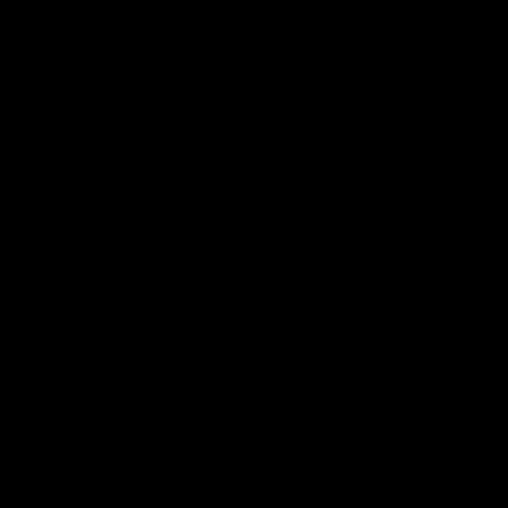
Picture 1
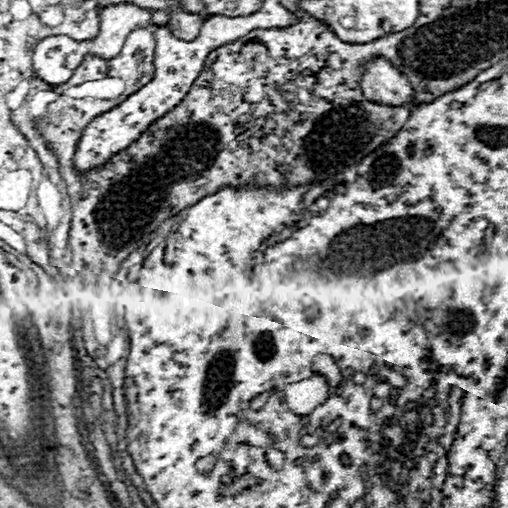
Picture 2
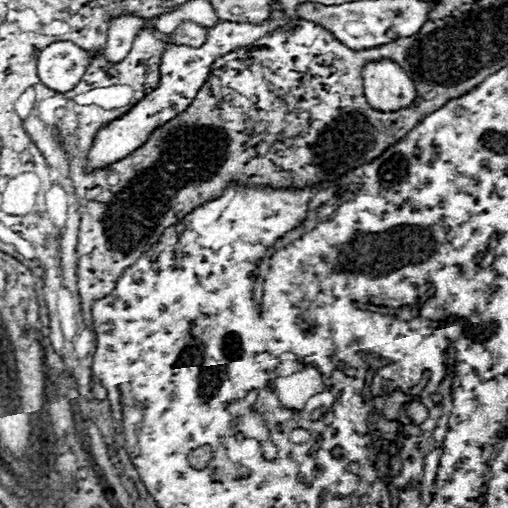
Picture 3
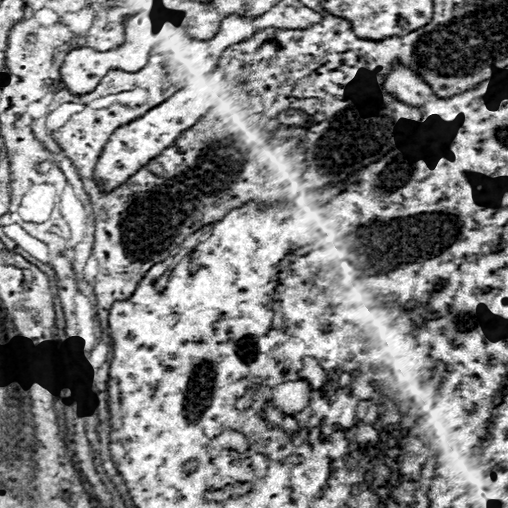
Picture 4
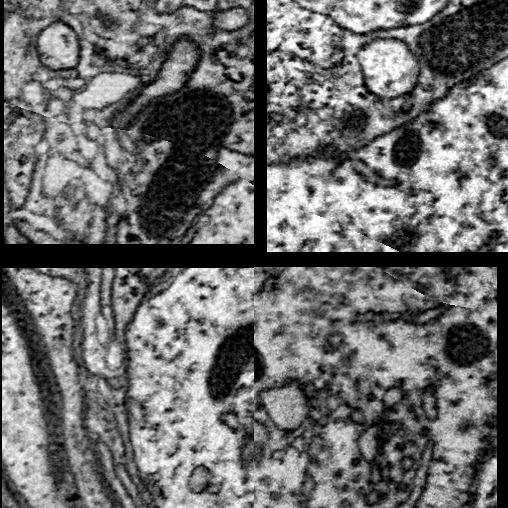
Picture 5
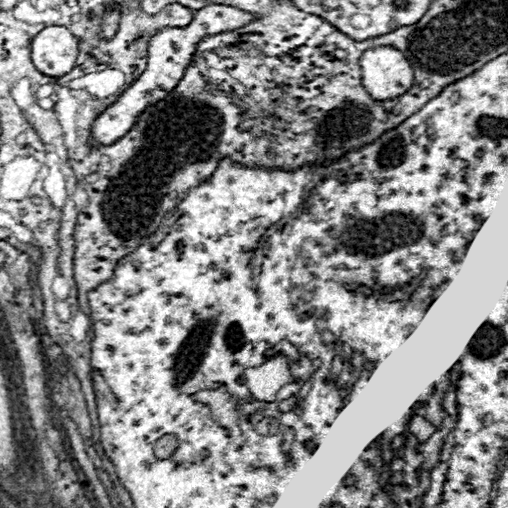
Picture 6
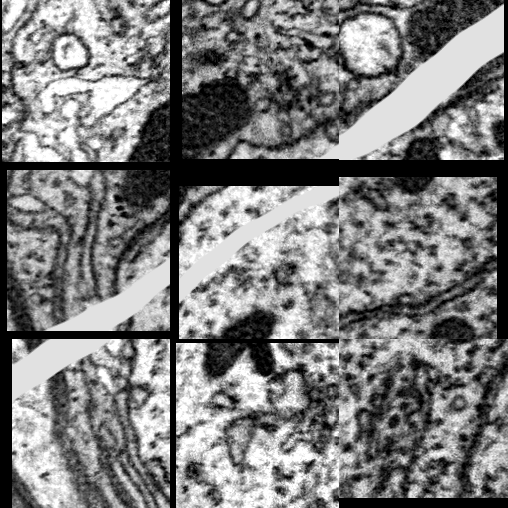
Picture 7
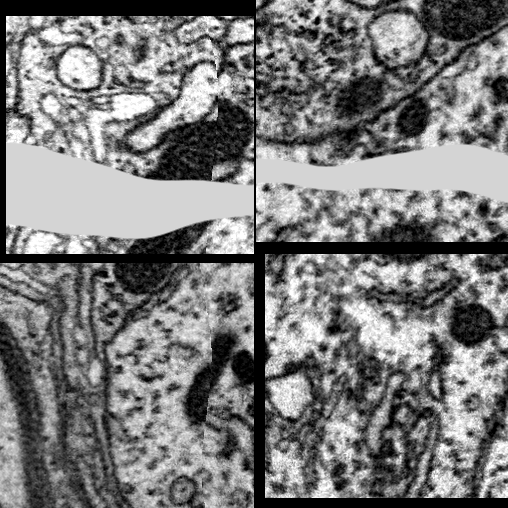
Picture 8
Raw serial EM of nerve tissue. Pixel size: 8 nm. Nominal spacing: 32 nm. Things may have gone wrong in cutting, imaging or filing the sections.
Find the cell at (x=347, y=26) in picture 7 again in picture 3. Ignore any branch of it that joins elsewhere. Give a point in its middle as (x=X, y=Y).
(x=386, y=86)

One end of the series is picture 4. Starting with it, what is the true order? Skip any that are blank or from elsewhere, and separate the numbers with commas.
4, 2, 3, 6, 8, 5, 7

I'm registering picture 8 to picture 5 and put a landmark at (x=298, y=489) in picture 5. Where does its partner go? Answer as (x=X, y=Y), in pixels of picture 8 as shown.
(x=301, y=482)

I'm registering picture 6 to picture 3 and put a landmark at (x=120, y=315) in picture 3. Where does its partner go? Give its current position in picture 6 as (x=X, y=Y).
(x=120, y=304)

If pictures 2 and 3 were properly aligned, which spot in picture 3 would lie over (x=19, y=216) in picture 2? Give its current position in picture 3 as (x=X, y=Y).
(x=25, y=223)

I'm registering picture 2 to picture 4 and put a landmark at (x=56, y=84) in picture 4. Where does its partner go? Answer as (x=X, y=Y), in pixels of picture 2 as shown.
(x=32, y=72)

